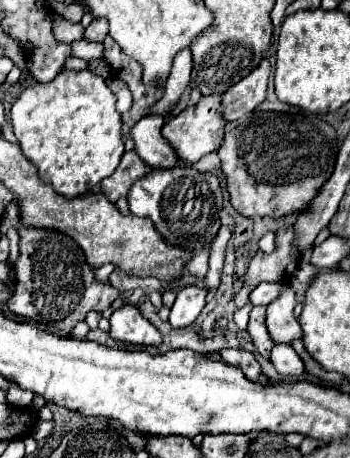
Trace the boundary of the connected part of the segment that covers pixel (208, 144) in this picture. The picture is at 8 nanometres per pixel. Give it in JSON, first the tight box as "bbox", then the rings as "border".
{"bbox":[161,97,225,165],"border":[[[203,97],[197,105],[189,105],[185,111],[181,111],[177,117],[169,119],[163,125],[161,131],[163,139],[173,147],[173,151],[177,153],[179,161],[183,161],[183,165],[193,165],[203,155],[219,149],[223,141],[223,129],[225,129],[225,121],[219,113],[219,101],[221,97]]]}

